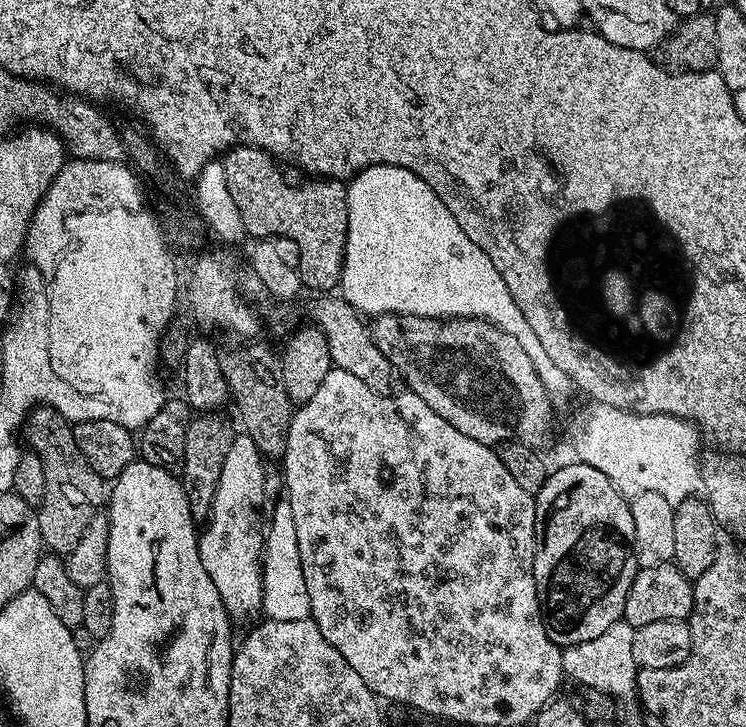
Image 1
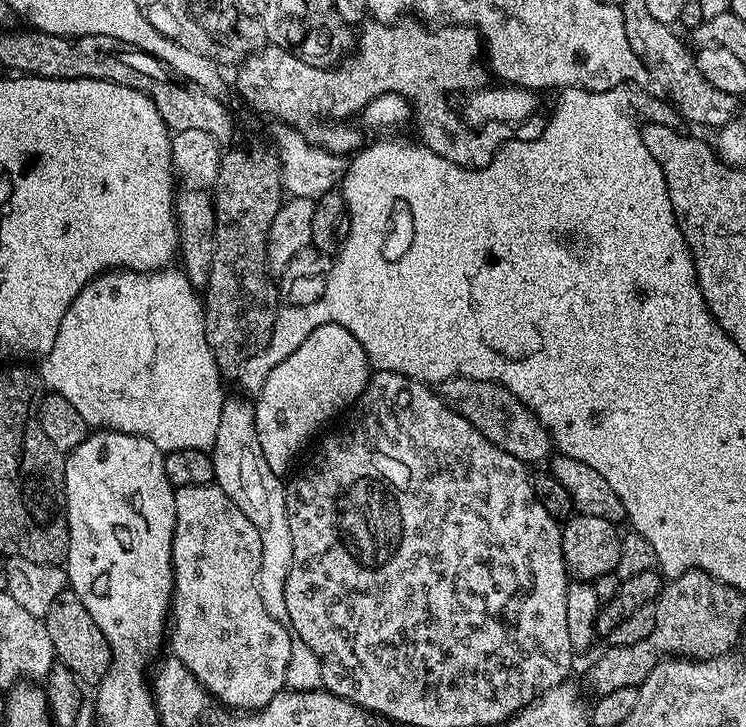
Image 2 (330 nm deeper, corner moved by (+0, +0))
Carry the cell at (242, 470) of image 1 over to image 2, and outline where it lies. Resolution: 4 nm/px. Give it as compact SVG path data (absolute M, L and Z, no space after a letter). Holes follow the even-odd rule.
M215 483L202 486L186 486L176 489L176 525L172 539L172 607L170 609L170 652L198 678L198 682L215 696L221 704L233 710L255 710L264 708L278 693L286 688L286 666L290 663L290 646L294 636L285 625L279 624L270 614L266 614L266 606L262 606L262 597L258 594L258 566L262 566L262 538L258 538L258 530L254 530L254 522L238 510L238 506Z

